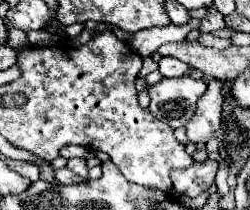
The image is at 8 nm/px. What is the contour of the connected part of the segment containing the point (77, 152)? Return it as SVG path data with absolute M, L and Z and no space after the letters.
M66 145L66 147L60 151L60 155L62 155L62 157L66 157L66 159L70 159L70 157L90 159L90 157L94 157L94 155L96 155L96 151L94 151L94 149L90 149L90 147L84 147L84 145Z

